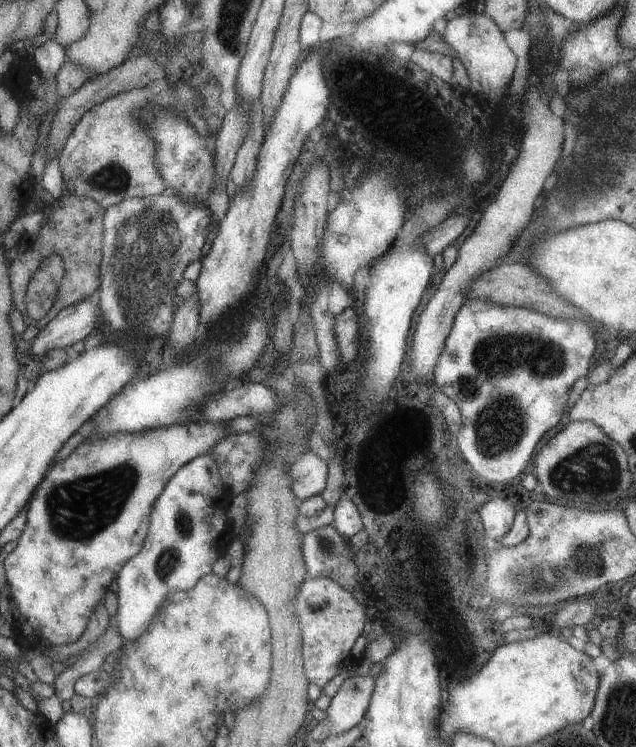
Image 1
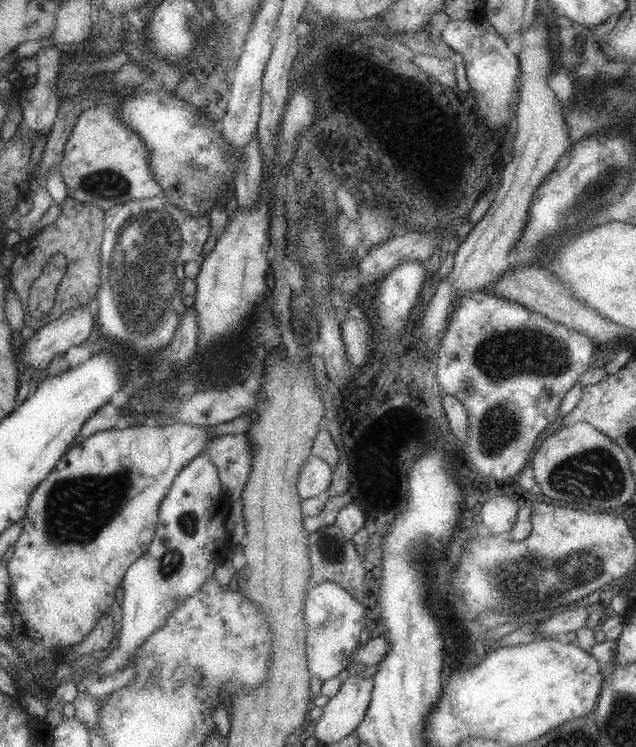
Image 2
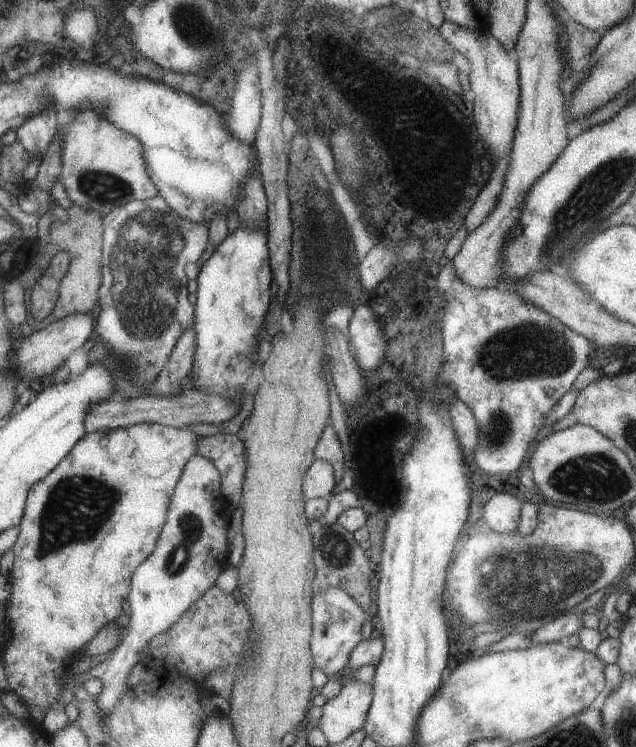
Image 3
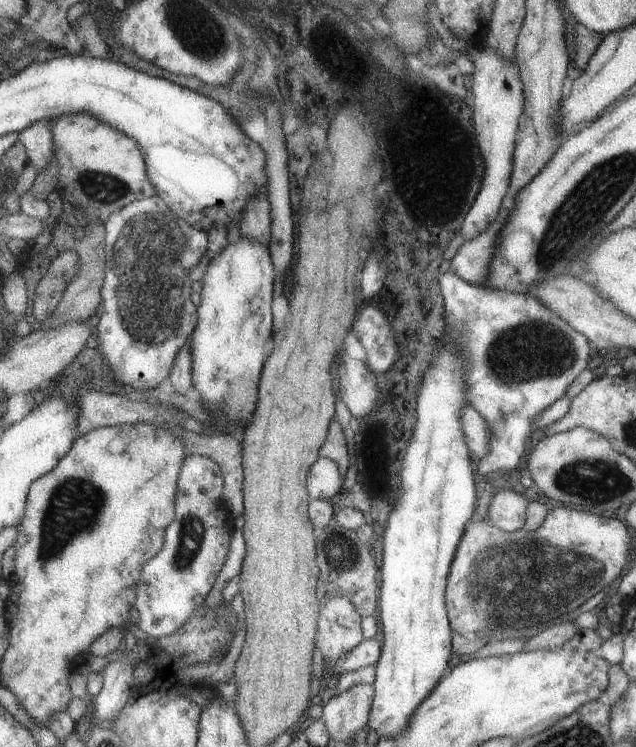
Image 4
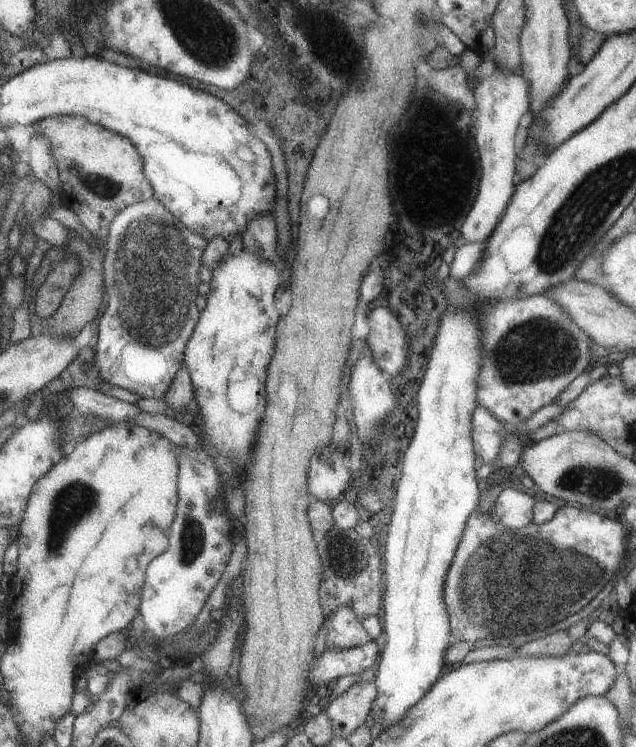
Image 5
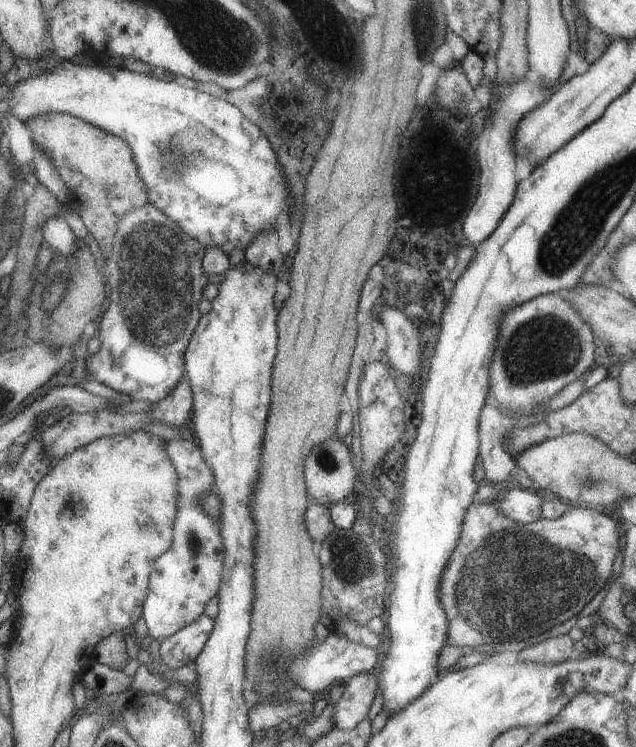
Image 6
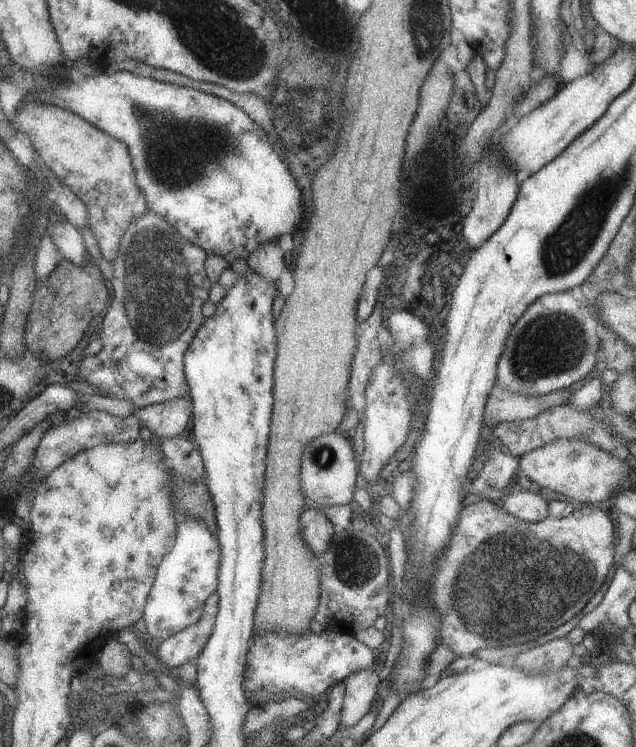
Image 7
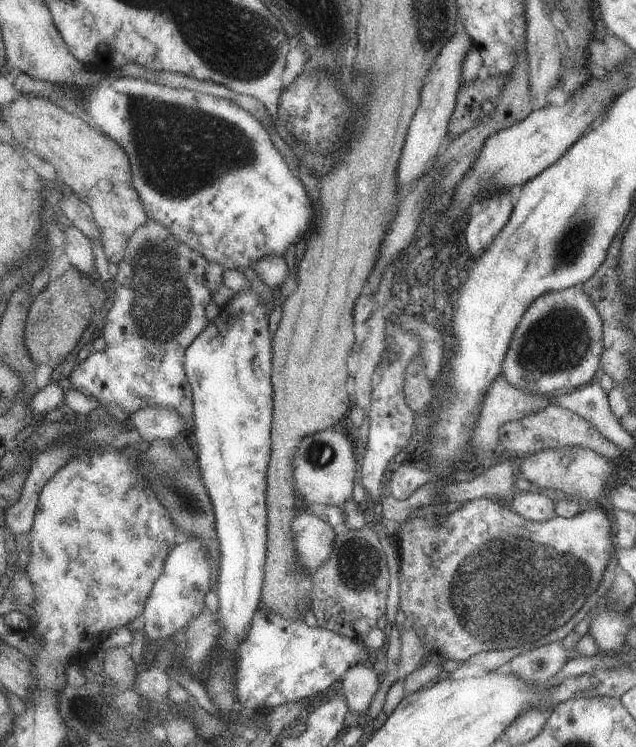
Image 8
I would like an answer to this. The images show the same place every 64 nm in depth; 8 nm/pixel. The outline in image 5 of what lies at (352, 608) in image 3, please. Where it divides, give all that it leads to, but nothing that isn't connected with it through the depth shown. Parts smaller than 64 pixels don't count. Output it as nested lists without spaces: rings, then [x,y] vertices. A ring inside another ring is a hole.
[[[339,606],[323,617],[322,626],[327,648],[343,650],[374,641],[361,626],[361,621],[353,614],[350,606]]]

